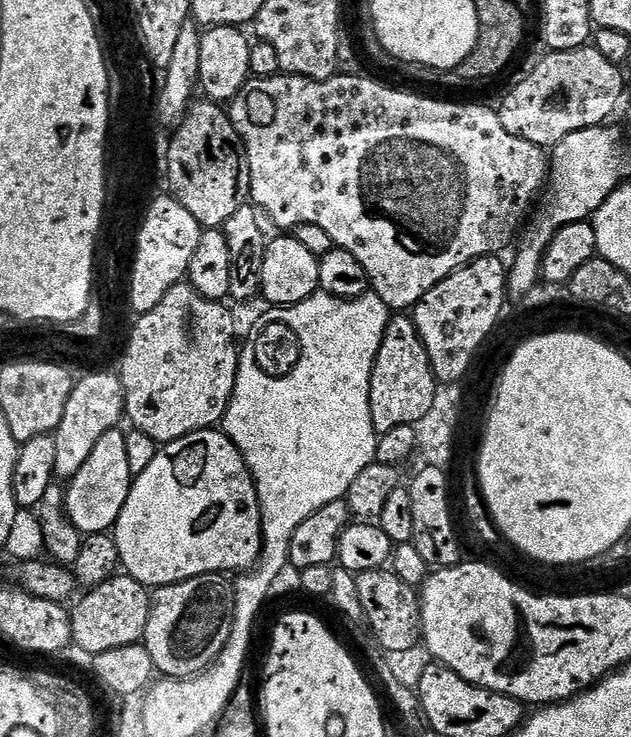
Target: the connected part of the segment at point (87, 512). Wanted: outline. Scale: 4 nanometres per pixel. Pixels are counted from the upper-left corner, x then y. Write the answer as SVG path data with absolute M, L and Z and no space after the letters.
M119 427L112 428L98 440L85 465L71 477L70 488L67 487L64 509L69 520L82 534L92 535L113 529L129 496L134 477L127 461L127 433L121 430Z

